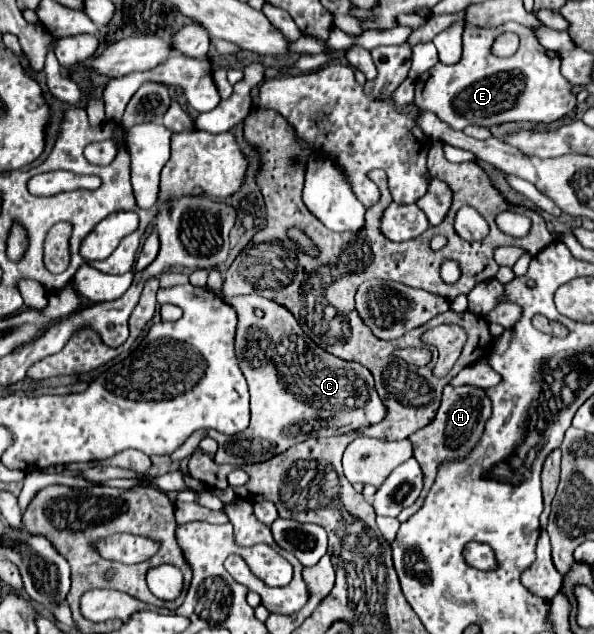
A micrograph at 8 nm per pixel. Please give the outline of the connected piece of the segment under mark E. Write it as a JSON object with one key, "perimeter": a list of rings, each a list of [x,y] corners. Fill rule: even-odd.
{"perimeter":[[[505,22],[495,28],[465,26],[463,56],[457,64],[445,66],[437,62],[427,74],[415,82],[415,104],[433,112],[453,130],[463,130],[469,124],[497,126],[503,122],[555,122],[575,108],[571,84],[559,72],[559,56],[541,48],[531,28],[517,22]],[[497,32],[515,32],[521,40],[519,50],[511,58],[491,54],[491,44]]]}

